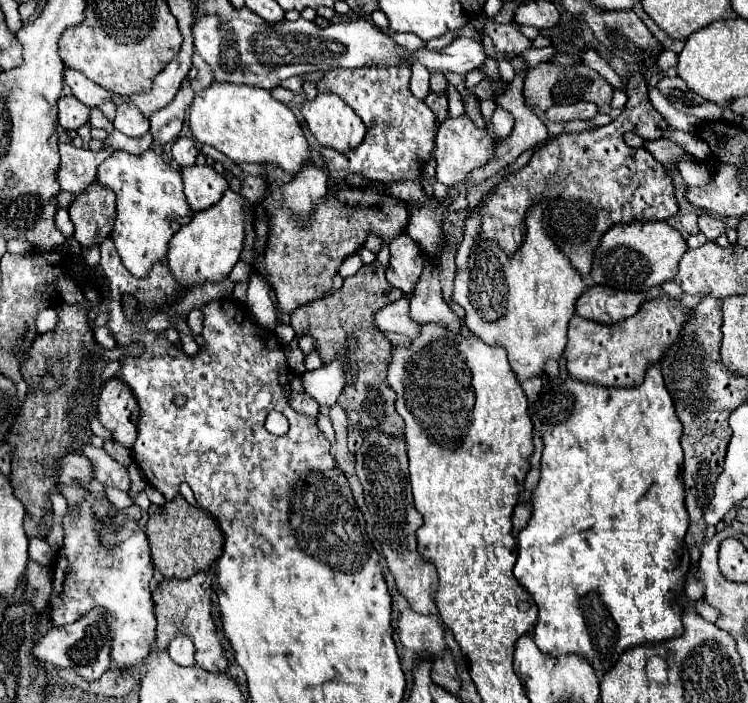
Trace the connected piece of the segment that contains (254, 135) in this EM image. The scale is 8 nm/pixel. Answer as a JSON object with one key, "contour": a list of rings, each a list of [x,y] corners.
{"contour":[[[211,83],[203,93],[195,93],[189,119],[191,133],[197,141],[219,149],[235,163],[275,163],[285,171],[297,173],[311,157],[303,129],[293,111],[275,101],[271,93],[261,87]]]}

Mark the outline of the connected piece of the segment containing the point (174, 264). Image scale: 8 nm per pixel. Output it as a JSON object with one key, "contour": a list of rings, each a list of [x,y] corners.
{"contour":[[[227,189],[219,203],[195,213],[193,219],[171,237],[167,249],[167,265],[171,267],[171,273],[179,287],[189,289],[195,285],[203,285],[207,281],[221,281],[233,269],[233,265],[239,261],[245,237],[243,221],[247,217],[243,215],[241,207],[243,203],[239,195]]]}

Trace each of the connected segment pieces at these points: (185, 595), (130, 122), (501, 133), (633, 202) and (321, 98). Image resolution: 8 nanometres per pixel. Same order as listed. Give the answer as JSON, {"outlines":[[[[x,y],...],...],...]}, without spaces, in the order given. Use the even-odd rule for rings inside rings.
{"outlines":[[[[197,573],[183,581],[181,579],[165,579],[163,583],[159,583],[155,587],[153,601],[155,601],[155,617],[157,617],[157,639],[155,639],[157,647],[167,649],[167,645],[171,643],[171,637],[175,637],[177,633],[183,633],[195,643],[197,665],[203,667],[205,671],[215,673],[215,671],[219,671],[217,665],[229,665],[229,661],[227,661],[225,649],[221,645],[219,629],[211,615],[213,581],[215,581],[213,573]]],[[[117,105],[117,117],[115,117],[115,127],[129,135],[129,137],[141,137],[149,131],[149,119],[135,109],[135,105]]],[[[497,107],[493,113],[493,131],[489,131],[489,135],[495,141],[503,141],[513,129],[513,117],[509,111],[505,111],[503,107]]],[[[615,123],[579,133],[561,133],[535,151],[525,167],[503,179],[473,209],[481,215],[479,239],[495,241],[509,255],[517,253],[525,235],[525,213],[539,203],[547,205],[543,211],[547,235],[559,251],[563,249],[581,277],[591,273],[593,253],[607,227],[631,221],[665,221],[679,211],[675,187],[665,167],[647,149],[627,147],[623,129]]],[[[321,93],[313,101],[303,101],[301,113],[317,141],[337,151],[353,149],[367,135],[361,117],[333,93]]]]}

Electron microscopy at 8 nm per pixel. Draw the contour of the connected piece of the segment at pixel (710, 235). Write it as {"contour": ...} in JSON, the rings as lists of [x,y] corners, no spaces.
{"contour":[[[699,215],[699,231],[709,239],[709,241],[715,241],[719,235],[725,233],[725,223],[717,217],[711,217],[711,215]]]}

